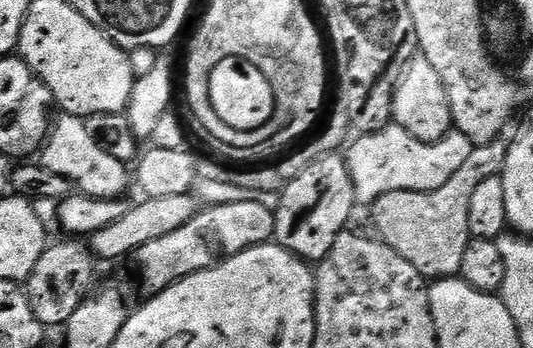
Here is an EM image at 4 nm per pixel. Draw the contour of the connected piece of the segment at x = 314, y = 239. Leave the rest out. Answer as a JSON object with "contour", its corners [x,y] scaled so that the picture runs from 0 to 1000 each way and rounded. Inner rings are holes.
{"contour":[[[636,443],[598,448],[522,555],[520,583],[512,601],[514,698],[542,718],[565,747],[606,747],[617,730],[617,718],[625,718],[632,672],[645,667],[657,647],[651,641],[657,638],[666,595],[670,578],[662,546],[662,511],[651,486],[649,457]]]}

